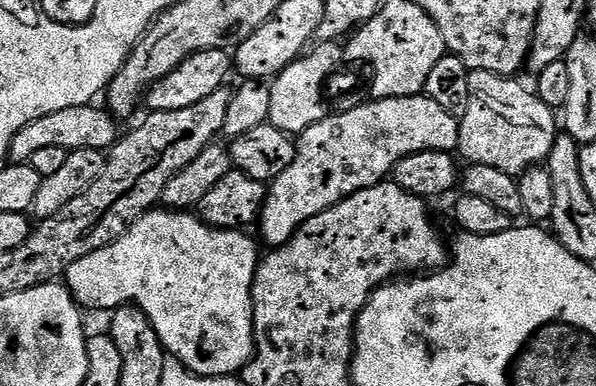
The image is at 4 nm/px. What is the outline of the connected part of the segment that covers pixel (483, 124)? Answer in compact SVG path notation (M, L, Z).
M470 71L470 109L466 109L460 120L459 154L468 158L469 164L490 165L490 169L500 169L502 173L519 177L532 167L543 164L548 158L552 146L556 144L558 134L558 119L553 108L546 106L535 90L520 84L516 77L505 77L486 73L485 71Z

